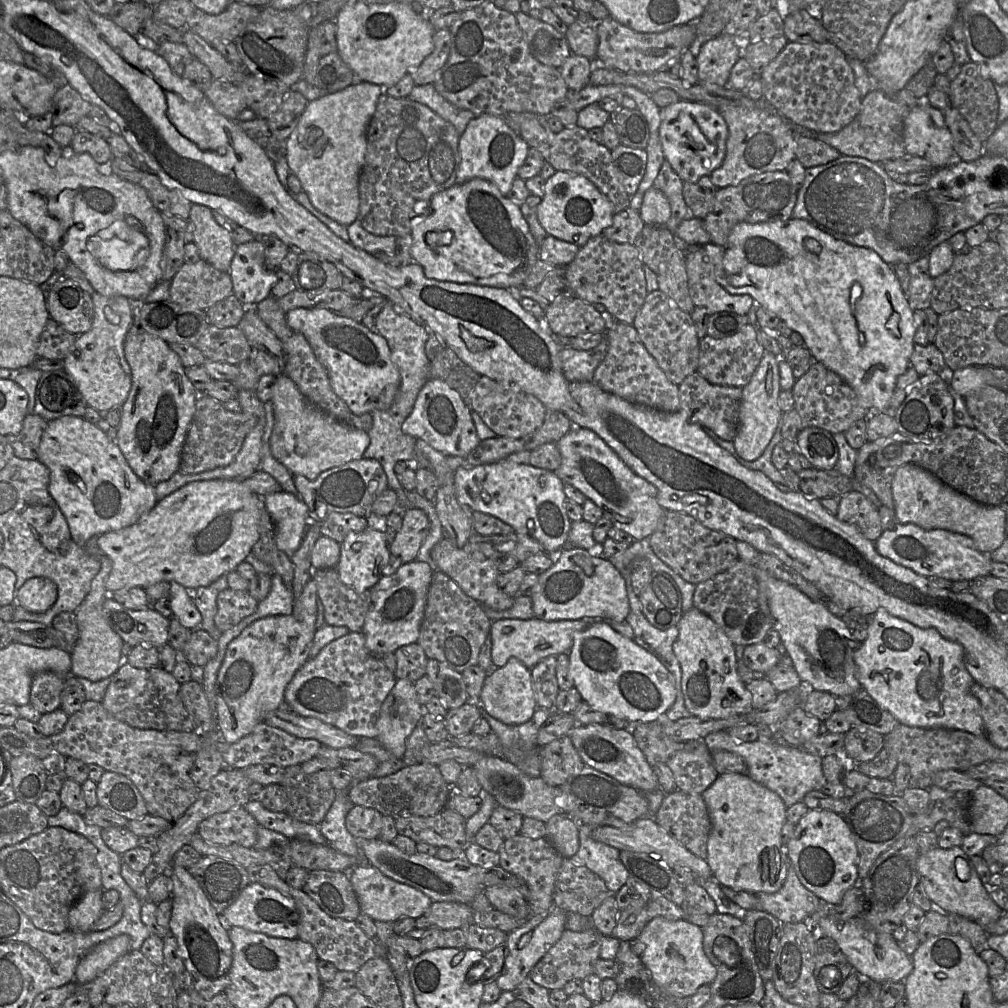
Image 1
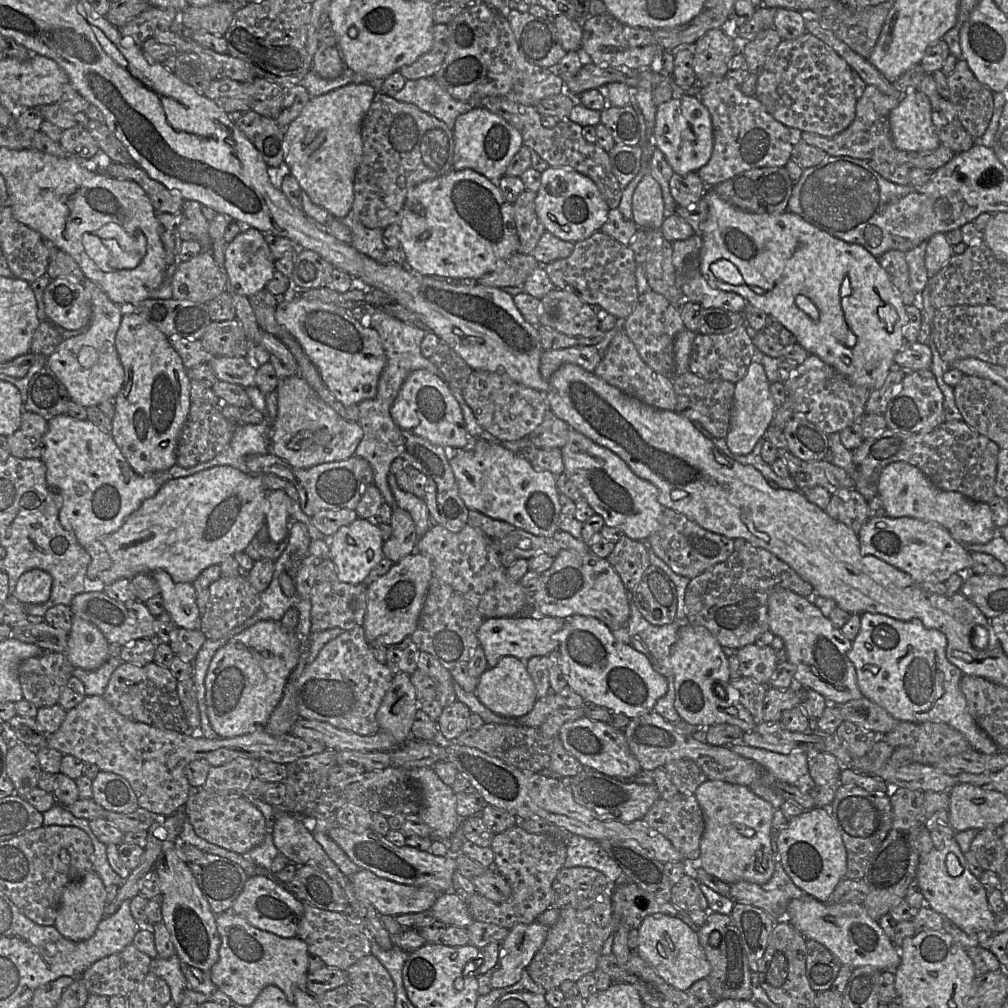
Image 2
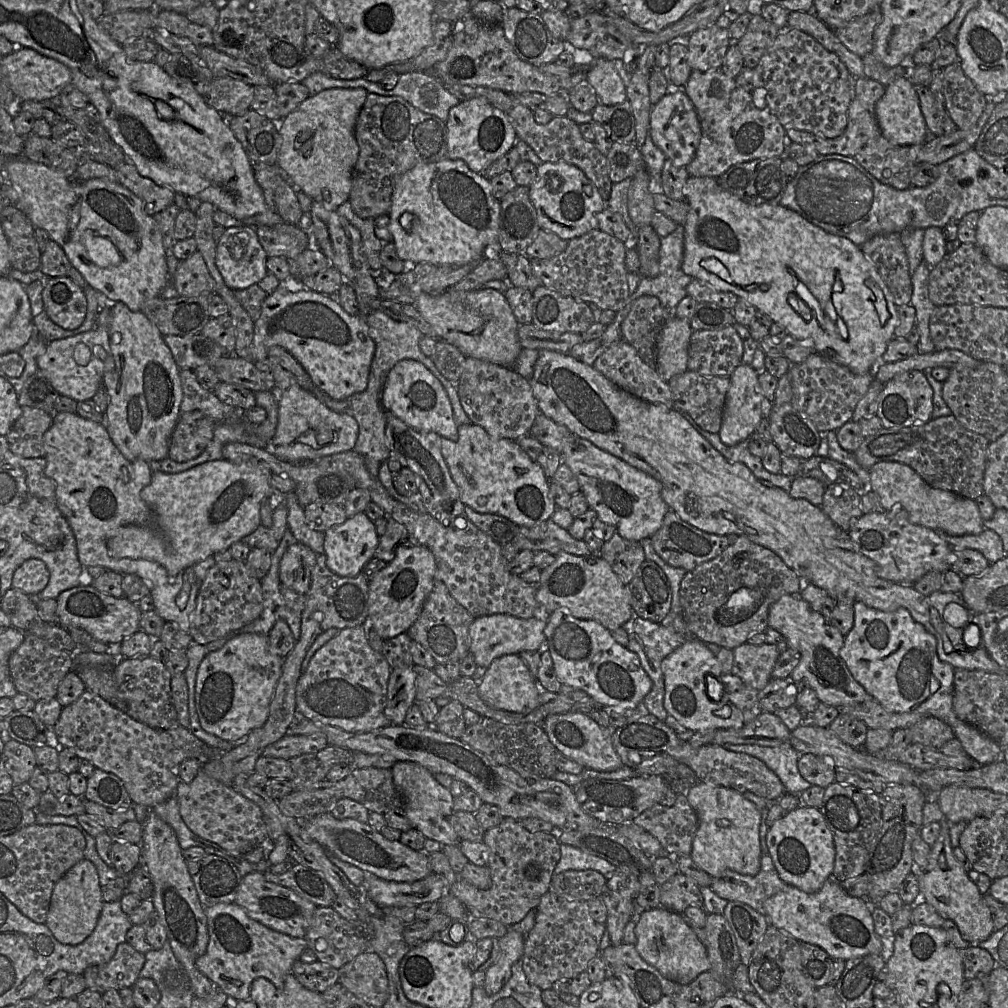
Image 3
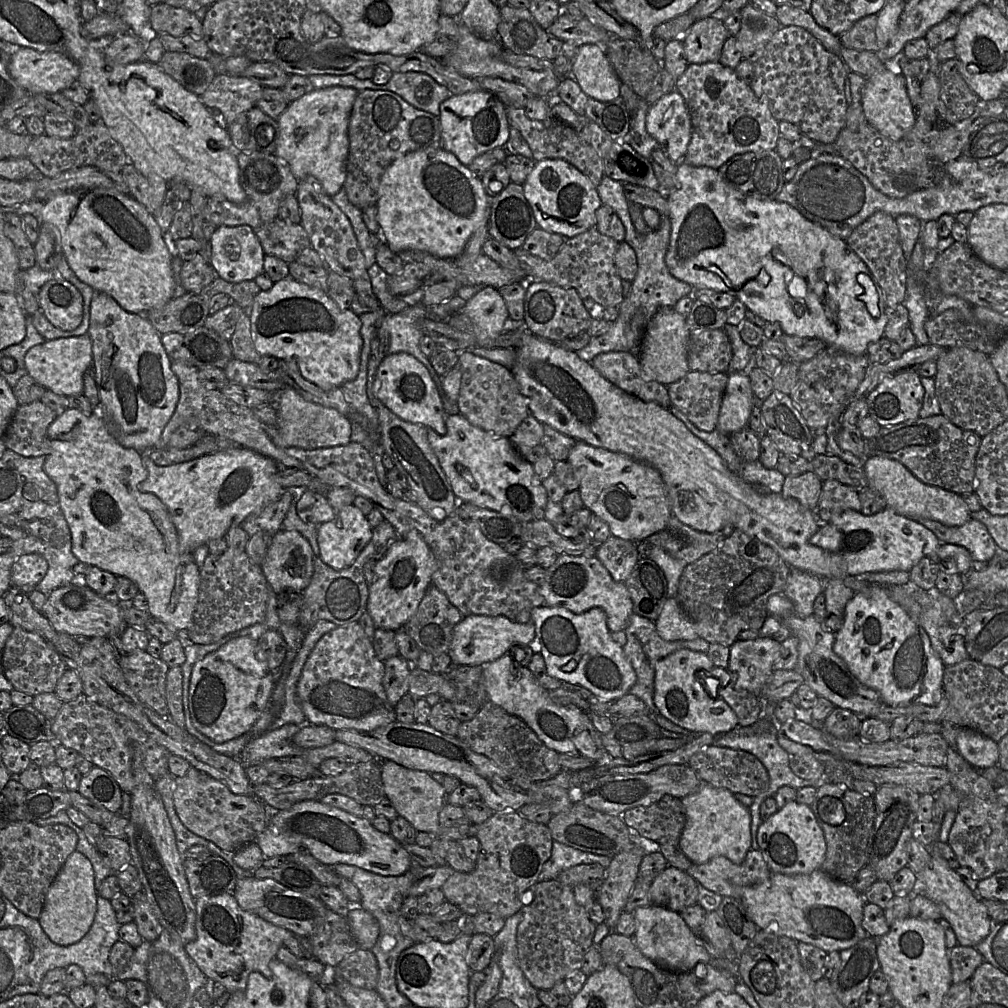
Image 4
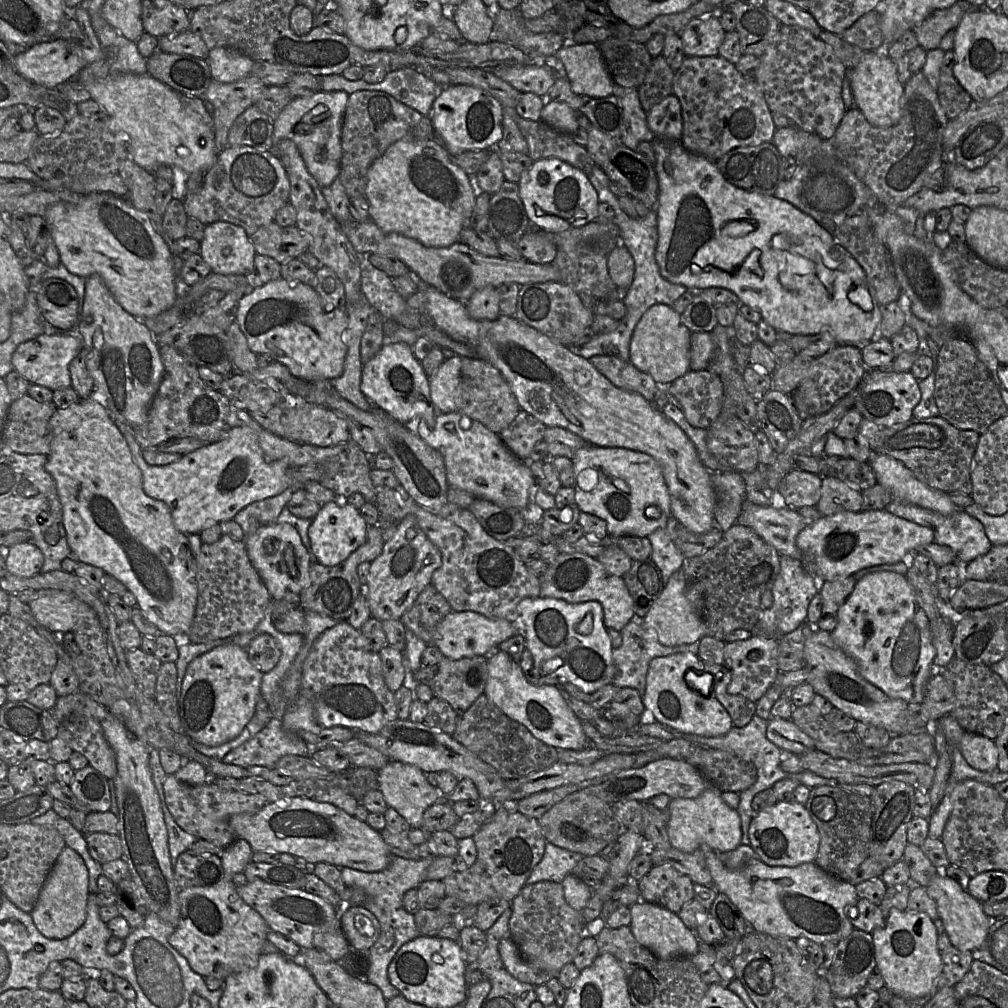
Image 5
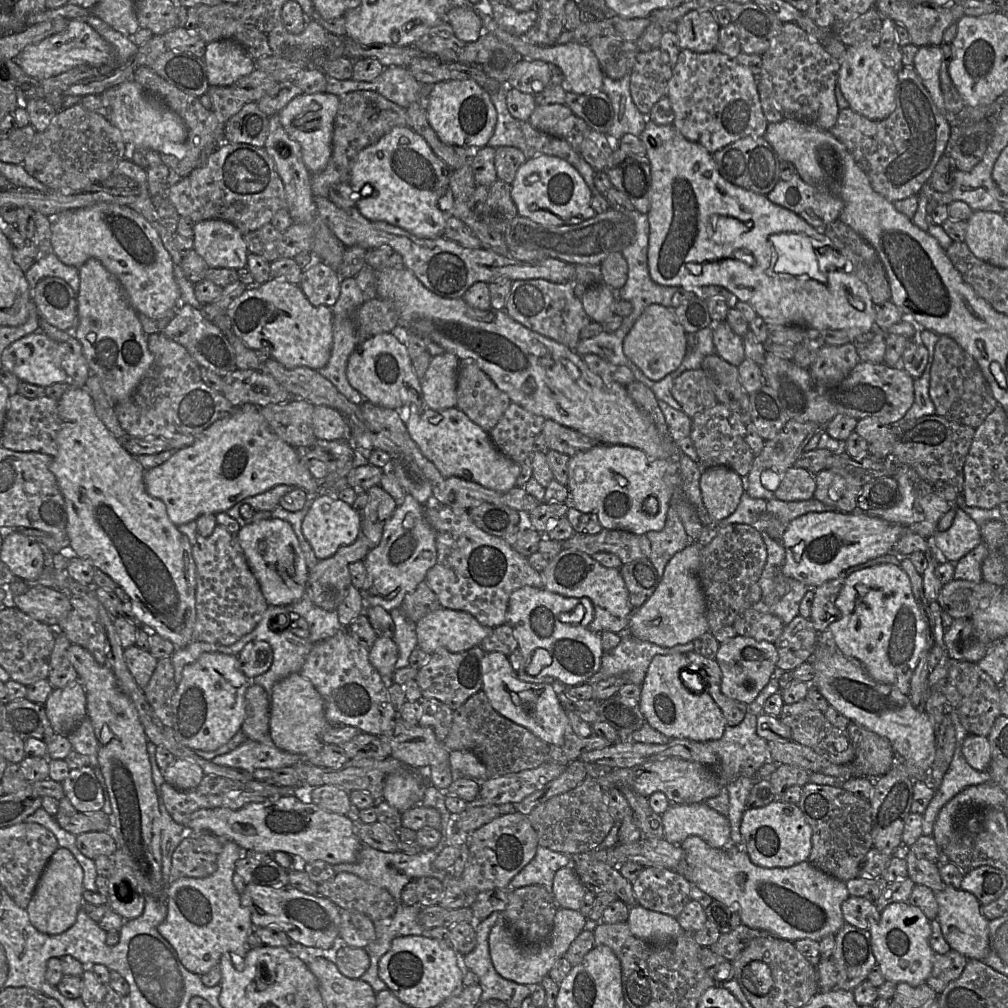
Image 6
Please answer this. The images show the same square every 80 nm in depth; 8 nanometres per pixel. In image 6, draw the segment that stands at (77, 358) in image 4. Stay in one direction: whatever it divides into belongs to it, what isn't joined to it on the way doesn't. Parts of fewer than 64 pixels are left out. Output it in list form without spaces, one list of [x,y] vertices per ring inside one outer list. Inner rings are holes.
[[[41,331],[26,335],[10,344],[1,355],[3,368],[16,375],[20,381],[47,387],[65,383],[68,376],[61,366],[63,347]]]

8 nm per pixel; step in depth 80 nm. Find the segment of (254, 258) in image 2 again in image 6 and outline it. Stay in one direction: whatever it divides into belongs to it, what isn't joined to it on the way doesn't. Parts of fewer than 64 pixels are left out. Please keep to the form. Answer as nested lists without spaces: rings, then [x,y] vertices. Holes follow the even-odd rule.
[[[210,219],[194,224],[195,251],[209,268],[239,270],[247,265],[249,253],[244,235],[230,222]]]

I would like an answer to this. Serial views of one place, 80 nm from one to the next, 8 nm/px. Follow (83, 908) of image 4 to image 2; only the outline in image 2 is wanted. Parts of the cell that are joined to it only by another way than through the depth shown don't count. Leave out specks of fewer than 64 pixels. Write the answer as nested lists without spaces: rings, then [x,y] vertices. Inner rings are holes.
[[[93,870],[66,886],[54,927],[70,941],[88,940],[104,918],[106,905],[105,886]]]

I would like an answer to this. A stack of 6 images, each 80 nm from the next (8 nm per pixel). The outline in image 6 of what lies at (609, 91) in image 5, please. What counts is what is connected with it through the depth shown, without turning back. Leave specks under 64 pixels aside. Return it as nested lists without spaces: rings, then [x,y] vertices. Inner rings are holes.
[[[482,12],[484,31],[493,33],[498,39],[513,47],[522,59],[543,60],[548,64],[554,64],[561,68],[565,77],[567,91],[576,93],[601,91],[603,86],[604,72],[601,69],[598,58],[587,43],[567,43],[553,46],[536,45],[527,40],[524,35],[513,35],[500,28],[490,14]]]

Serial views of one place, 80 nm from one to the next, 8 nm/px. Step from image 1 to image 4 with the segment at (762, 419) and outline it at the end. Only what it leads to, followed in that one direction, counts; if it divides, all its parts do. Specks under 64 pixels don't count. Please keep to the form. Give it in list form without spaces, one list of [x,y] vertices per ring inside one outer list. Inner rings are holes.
[[[743,371],[730,373],[721,403],[717,430],[730,436],[747,427],[752,409],[757,403],[749,376]]]

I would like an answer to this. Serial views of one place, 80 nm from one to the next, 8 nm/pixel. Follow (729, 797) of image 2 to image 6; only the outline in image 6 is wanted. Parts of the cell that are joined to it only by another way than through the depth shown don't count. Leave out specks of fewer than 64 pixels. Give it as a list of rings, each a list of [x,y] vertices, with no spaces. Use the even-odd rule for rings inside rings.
[[[704,802],[671,804],[661,815],[664,839],[680,845],[689,836],[698,836],[713,848],[724,849],[733,845],[731,826],[727,816],[710,808]]]

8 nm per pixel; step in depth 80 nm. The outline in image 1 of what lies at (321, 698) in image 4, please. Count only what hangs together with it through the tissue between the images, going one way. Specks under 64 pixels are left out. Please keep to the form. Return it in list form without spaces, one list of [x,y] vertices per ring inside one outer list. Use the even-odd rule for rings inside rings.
[[[349,632],[327,644],[295,673],[286,687],[284,702],[301,716],[319,719],[357,738],[377,738],[376,721],[396,680],[386,665],[367,649],[364,634]]]

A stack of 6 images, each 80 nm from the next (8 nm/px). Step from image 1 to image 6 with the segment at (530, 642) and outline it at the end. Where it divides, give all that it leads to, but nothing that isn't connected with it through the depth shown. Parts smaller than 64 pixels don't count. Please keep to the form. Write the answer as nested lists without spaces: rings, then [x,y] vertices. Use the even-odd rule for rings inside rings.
[[[440,608],[421,618],[416,624],[417,648],[432,654],[437,650],[458,653],[477,647],[489,635],[492,628],[481,625],[468,612]]]

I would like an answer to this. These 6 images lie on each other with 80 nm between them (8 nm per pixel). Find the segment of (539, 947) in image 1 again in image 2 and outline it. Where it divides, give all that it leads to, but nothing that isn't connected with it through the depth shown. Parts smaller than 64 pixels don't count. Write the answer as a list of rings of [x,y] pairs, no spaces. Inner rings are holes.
[[[534,922],[519,924],[509,930],[501,942],[500,967],[490,977],[493,989],[510,987],[521,979],[522,973],[544,944],[549,928]]]

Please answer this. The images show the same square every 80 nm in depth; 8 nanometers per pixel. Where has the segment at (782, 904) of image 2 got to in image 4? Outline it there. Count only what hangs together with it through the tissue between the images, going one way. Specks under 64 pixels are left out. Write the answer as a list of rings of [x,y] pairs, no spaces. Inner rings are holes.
[[[751,849],[741,864],[716,856],[704,864],[692,864],[686,872],[706,889],[735,899],[741,898],[743,887],[761,884],[772,873],[760,849]]]

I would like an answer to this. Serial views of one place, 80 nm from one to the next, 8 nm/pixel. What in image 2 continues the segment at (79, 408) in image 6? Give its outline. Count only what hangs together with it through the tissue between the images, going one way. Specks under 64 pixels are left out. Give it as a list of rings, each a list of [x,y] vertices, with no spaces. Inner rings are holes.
[[[66,414],[49,420],[42,439],[41,460],[46,465],[46,481],[59,511],[60,523],[75,535],[78,543],[90,556],[91,562],[86,575],[89,579],[96,579],[102,571],[112,566],[112,560],[102,543],[102,536],[116,532],[145,500],[157,493],[154,473],[137,474],[122,455],[111,434],[102,432],[88,419],[78,420]],[[155,570],[150,575],[158,583],[165,611],[175,625],[186,630],[198,629],[200,613],[193,584],[175,583],[164,570]]]

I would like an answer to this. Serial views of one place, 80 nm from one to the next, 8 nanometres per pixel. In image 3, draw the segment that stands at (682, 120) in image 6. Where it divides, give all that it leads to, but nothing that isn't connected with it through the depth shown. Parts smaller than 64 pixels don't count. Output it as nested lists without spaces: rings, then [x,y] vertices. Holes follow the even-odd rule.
[[[721,69],[693,70],[682,90],[692,101],[701,125],[701,138],[695,156],[686,166],[690,176],[718,178],[731,166],[757,159],[782,158],[786,154],[786,128],[770,112],[769,107],[758,108],[752,92],[736,84],[735,78],[725,75]]]

